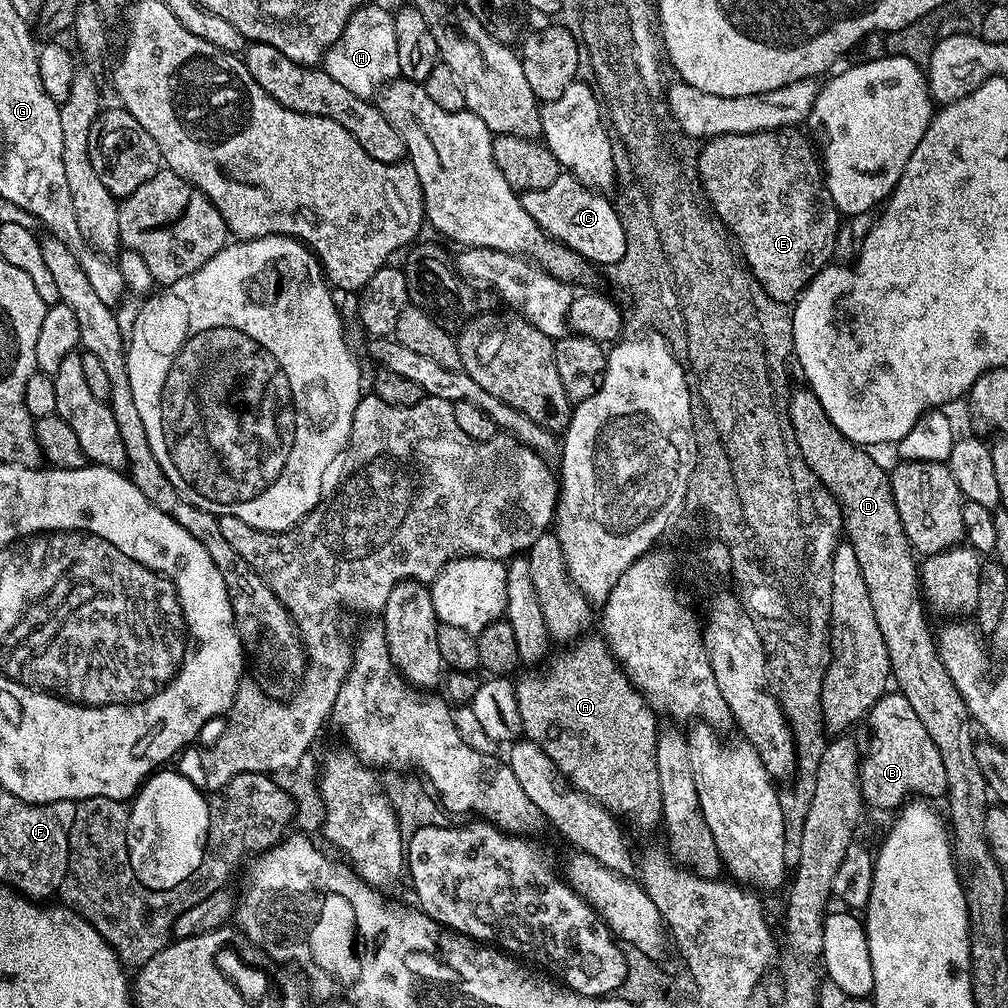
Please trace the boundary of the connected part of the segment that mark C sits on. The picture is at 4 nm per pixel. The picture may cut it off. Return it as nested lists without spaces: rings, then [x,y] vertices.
[[[561,174],[550,186],[523,193],[520,201],[546,235],[574,250],[589,265],[614,266],[626,254],[627,234],[621,213],[604,196],[603,191],[588,188],[571,174]]]

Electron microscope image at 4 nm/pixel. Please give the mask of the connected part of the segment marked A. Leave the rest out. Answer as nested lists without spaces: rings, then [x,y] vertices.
[[[592,635],[577,639],[569,647],[573,647],[569,652],[560,652],[556,657],[553,655],[547,661],[548,677],[524,676],[515,681],[523,735],[546,750],[554,766],[558,766],[560,773],[567,776],[579,792],[585,792],[613,816],[625,821],[628,819],[634,827],[648,832],[655,824],[657,827],[661,823],[664,814],[656,761],[658,716],[632,684],[632,679],[624,673],[620,663],[613,658],[608,643],[599,635]]]

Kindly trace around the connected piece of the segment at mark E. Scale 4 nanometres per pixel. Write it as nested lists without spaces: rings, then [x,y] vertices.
[[[799,127],[775,128],[774,130],[751,132],[750,134],[722,134],[721,136],[713,136],[703,141],[704,148],[702,144],[696,157],[696,174],[700,177],[700,187],[703,195],[706,197],[707,203],[710,205],[711,211],[714,213],[716,219],[734,237],[735,247],[742,257],[743,263],[747,264],[749,270],[751,270],[752,277],[762,285],[766,290],[766,294],[770,294],[770,298],[781,302],[795,301],[800,293],[803,292],[804,287],[823,268],[828,267],[830,261],[833,259],[832,251],[836,248],[836,235],[840,232],[840,220],[842,221],[842,214],[834,206],[834,202],[830,198],[830,190],[824,184],[824,173],[821,161],[818,159],[817,149],[814,147],[813,141],[809,137],[808,141],[800,131]]]

